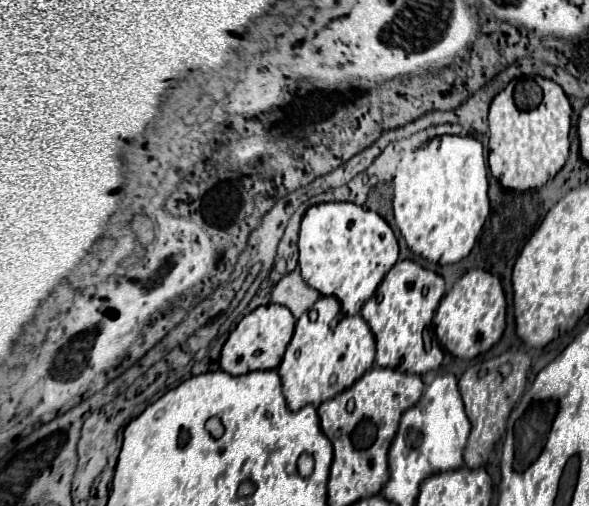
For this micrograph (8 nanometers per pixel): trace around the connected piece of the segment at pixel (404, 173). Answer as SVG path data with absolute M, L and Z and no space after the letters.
M442 135L430 139L420 149L402 157L394 177L394 217L396 225L406 239L408 247L432 263L456 263L464 259L474 243L478 233L484 227L484 221L490 213L488 199L488 175L484 163L484 147L472 135Z

